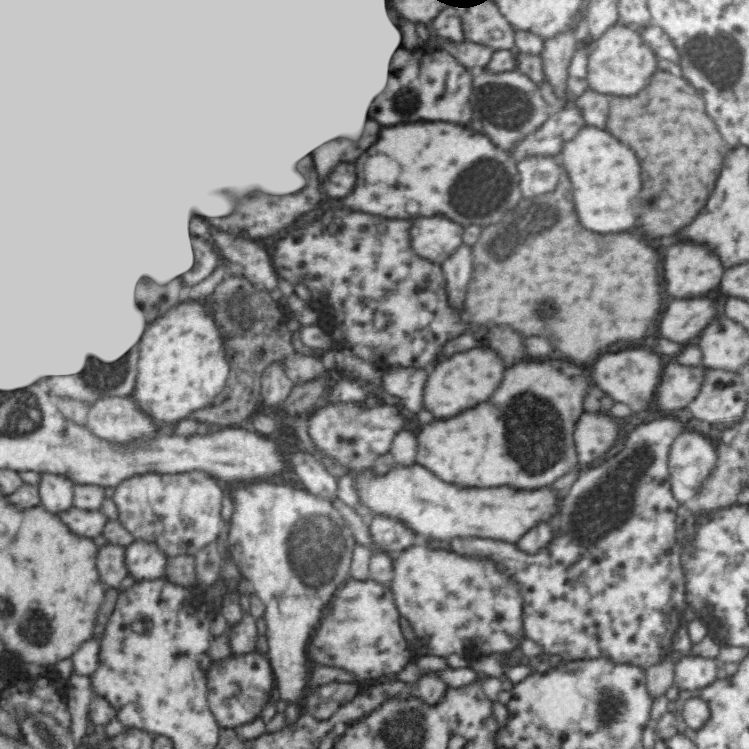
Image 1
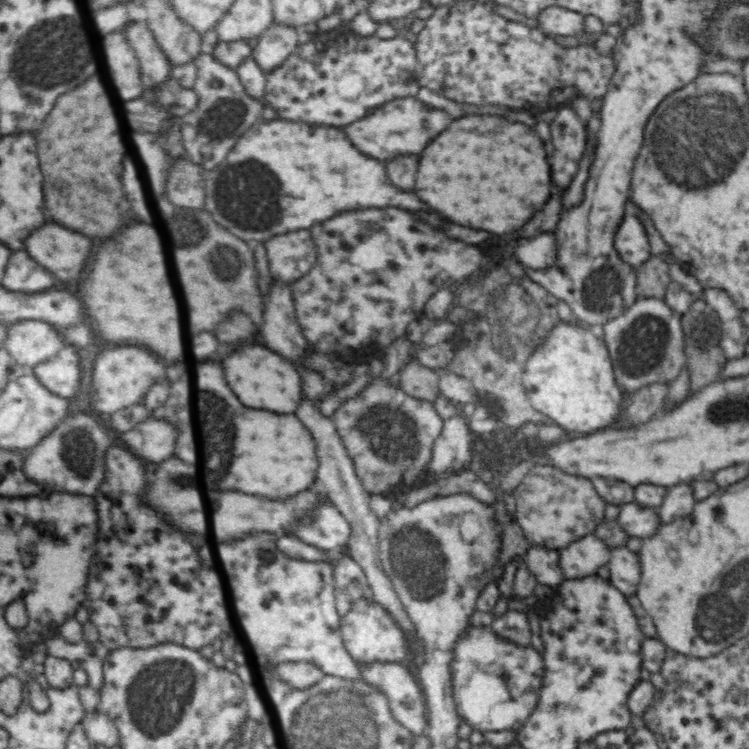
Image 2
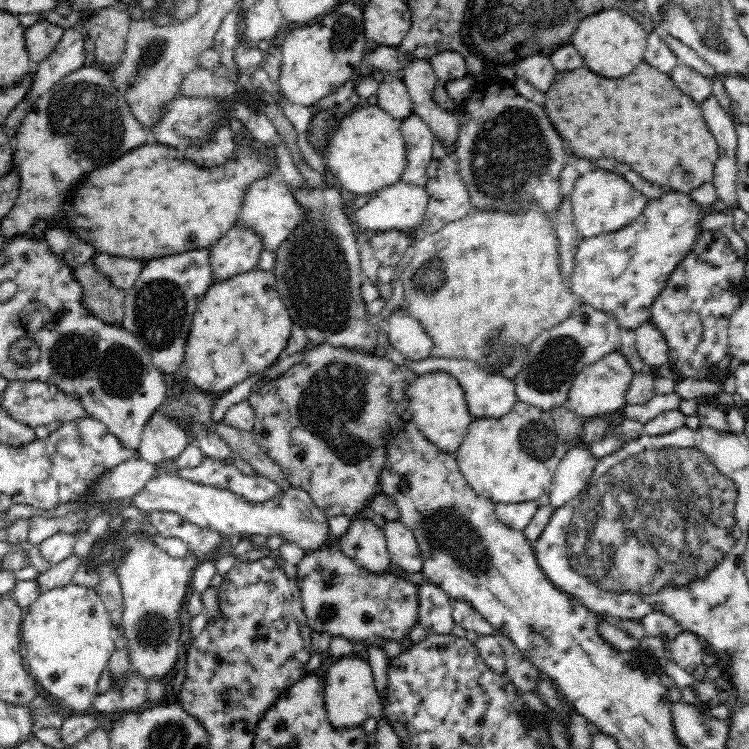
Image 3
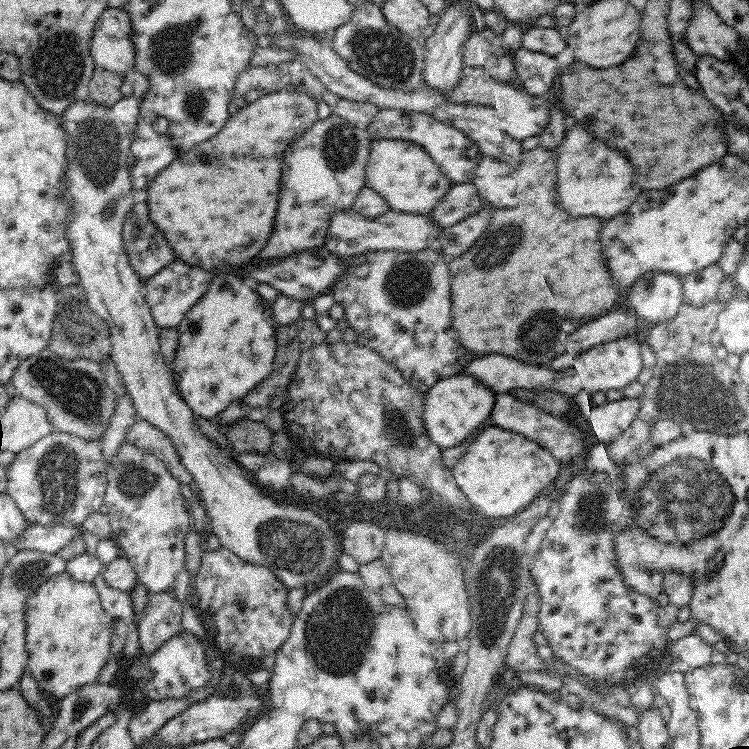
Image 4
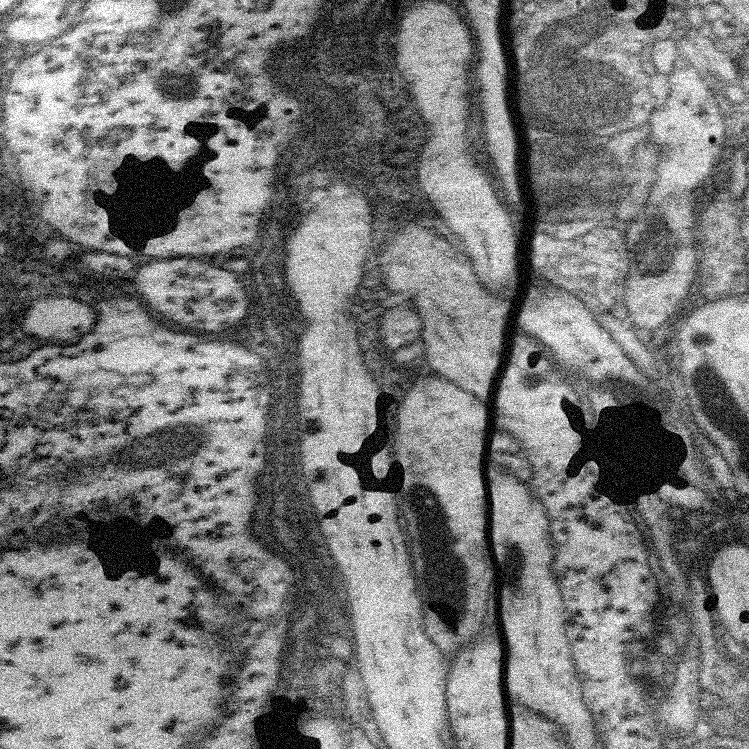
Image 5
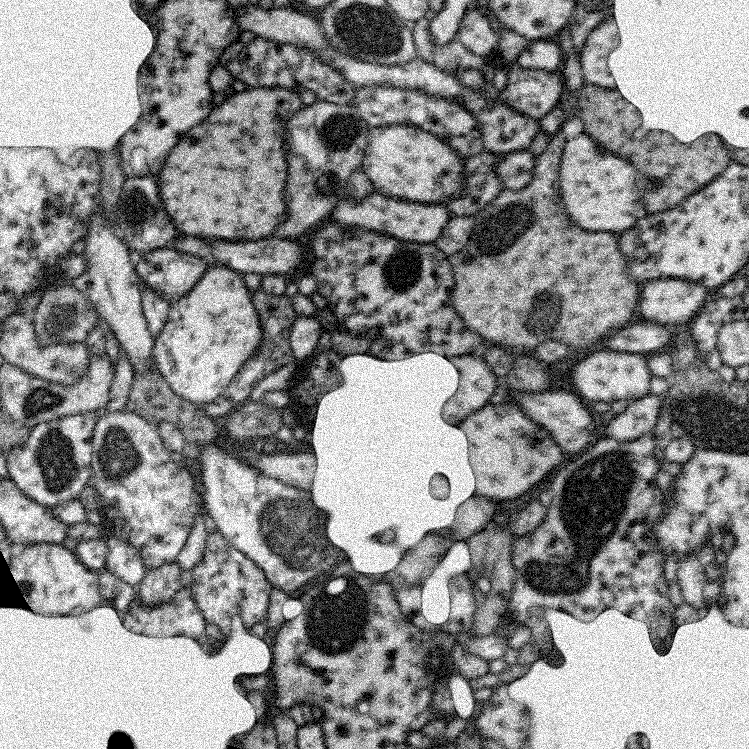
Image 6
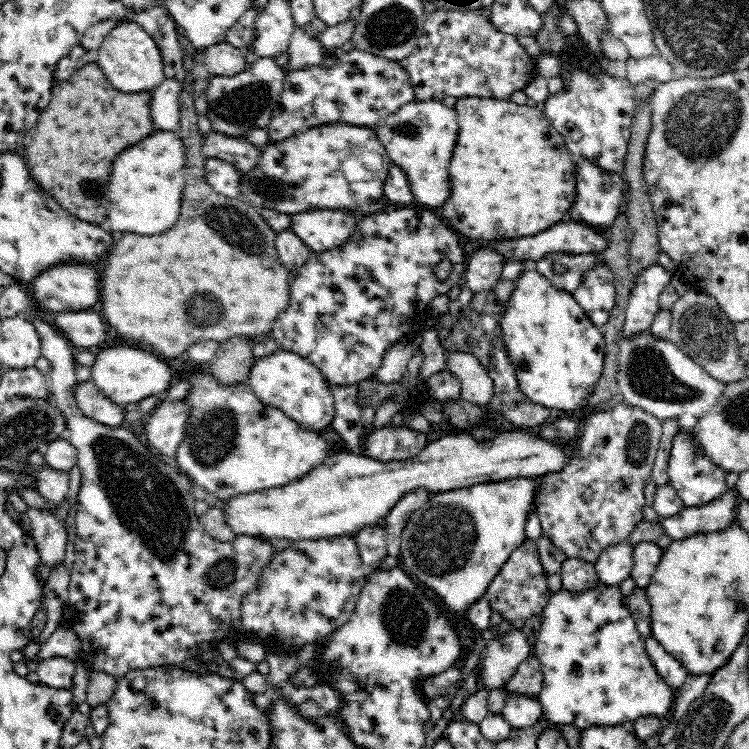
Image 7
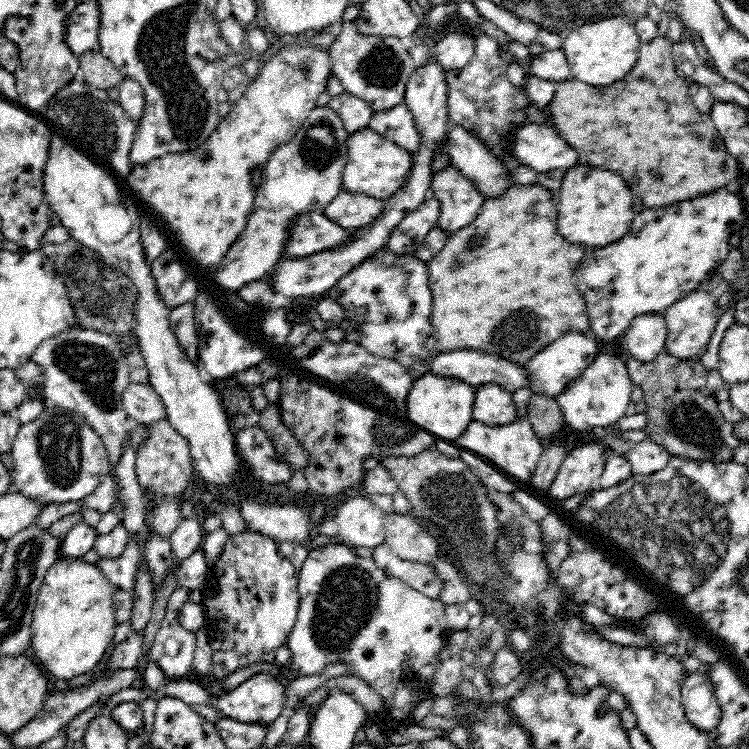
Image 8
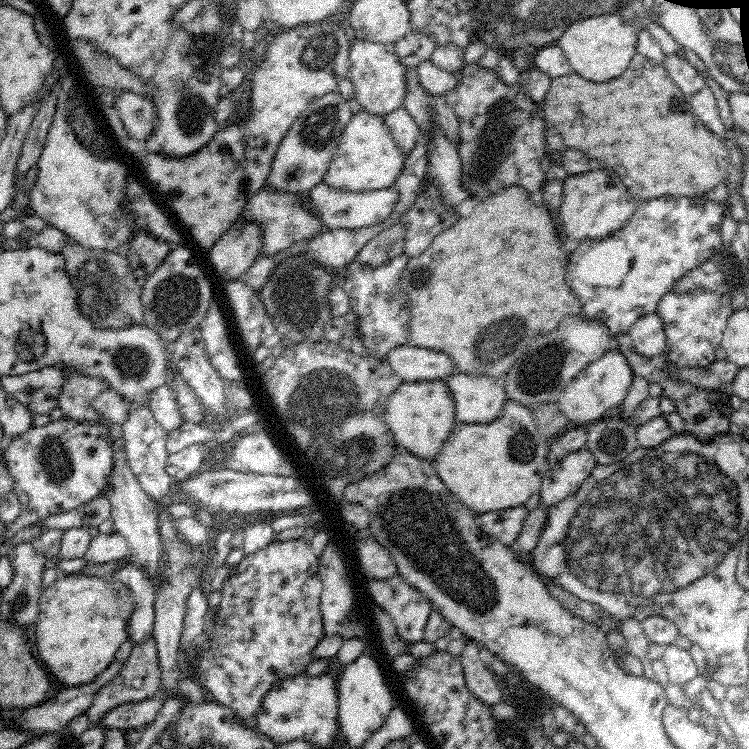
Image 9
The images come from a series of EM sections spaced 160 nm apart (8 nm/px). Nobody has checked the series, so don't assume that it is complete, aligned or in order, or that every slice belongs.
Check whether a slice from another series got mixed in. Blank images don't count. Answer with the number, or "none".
5

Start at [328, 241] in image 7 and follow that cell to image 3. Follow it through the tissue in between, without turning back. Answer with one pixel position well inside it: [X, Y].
[270, 207]

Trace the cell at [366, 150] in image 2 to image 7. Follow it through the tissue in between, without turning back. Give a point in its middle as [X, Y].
[418, 138]

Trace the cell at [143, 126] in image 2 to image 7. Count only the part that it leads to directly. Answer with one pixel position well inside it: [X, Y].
[236, 150]

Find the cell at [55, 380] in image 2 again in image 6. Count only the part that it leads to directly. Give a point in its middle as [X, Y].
[641, 417]

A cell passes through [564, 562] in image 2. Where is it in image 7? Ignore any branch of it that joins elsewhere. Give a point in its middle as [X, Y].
[614, 564]

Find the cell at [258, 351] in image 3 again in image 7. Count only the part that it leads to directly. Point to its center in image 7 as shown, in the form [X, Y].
[557, 355]

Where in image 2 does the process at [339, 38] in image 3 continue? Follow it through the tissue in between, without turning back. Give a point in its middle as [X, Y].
[483, 173]

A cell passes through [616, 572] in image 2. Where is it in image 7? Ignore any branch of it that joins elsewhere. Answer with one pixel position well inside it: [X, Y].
[646, 555]

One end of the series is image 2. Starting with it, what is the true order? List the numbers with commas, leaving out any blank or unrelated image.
2, 1, 7, 6, 4, 8, 9, 3

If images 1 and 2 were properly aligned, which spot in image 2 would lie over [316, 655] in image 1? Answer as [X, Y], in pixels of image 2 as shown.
[419, 658]

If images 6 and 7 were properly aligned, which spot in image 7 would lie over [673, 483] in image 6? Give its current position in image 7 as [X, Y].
[75, 483]

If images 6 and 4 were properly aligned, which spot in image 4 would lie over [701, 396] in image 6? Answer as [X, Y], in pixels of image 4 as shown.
[696, 380]

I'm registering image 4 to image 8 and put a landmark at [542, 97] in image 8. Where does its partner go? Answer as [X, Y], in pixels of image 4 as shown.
[543, 74]

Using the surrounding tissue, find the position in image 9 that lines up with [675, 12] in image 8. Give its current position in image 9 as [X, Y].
[672, 12]

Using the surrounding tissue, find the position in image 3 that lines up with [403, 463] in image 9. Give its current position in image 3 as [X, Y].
[425, 451]

